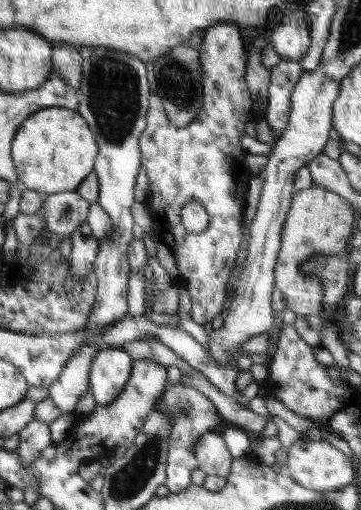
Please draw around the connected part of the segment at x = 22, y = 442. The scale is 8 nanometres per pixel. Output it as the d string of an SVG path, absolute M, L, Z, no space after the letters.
M32 419L28 425L18 433L19 444L16 452L21 456L23 465L27 467L36 457L39 457L40 452L44 448L48 448L51 441L51 430L48 424Z

